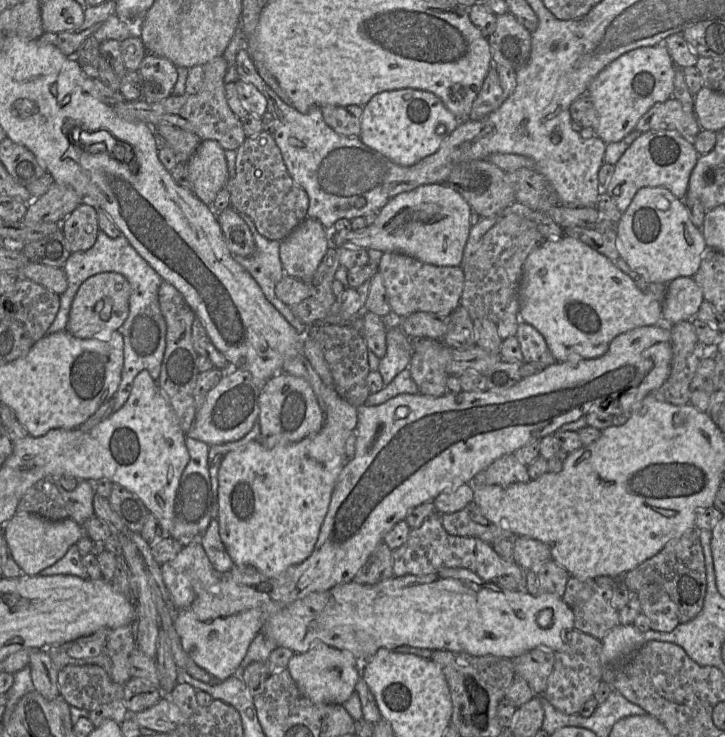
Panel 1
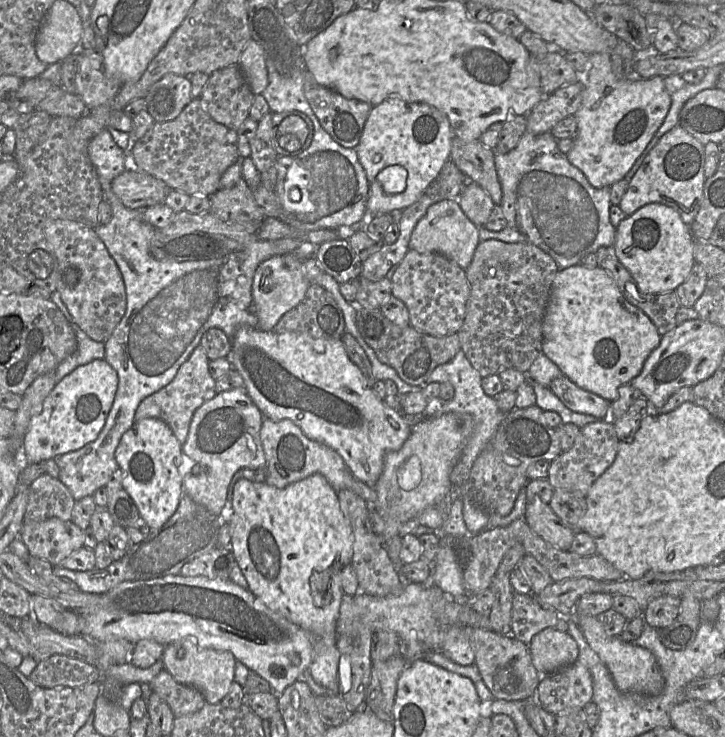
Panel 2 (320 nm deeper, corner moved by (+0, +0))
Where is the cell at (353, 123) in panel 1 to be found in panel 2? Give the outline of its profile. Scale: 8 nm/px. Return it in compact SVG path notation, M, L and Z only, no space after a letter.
M308 70L305 71L304 94L321 127L332 139L344 148L355 149L360 141L365 122L374 106L356 99L347 99L338 92L320 85Z

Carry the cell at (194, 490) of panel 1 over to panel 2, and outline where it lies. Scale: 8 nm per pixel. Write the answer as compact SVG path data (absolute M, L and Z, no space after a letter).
M183 494L171 518L160 528L151 529L146 539L131 544L128 552L105 569L94 568L85 573L67 575L80 591L104 594L124 581L153 580L168 575L176 575L184 564L216 547L221 525L220 516L215 516L203 506Z

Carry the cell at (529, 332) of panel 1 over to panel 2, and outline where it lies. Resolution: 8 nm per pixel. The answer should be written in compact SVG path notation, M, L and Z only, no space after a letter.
M565 375L555 378L549 389L570 410L589 414L598 419L605 418L611 405L611 401L577 386Z

